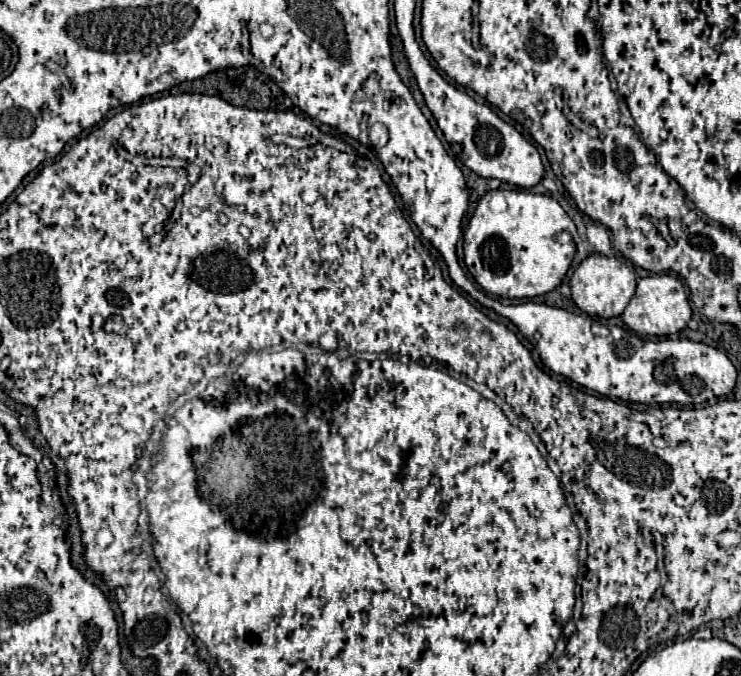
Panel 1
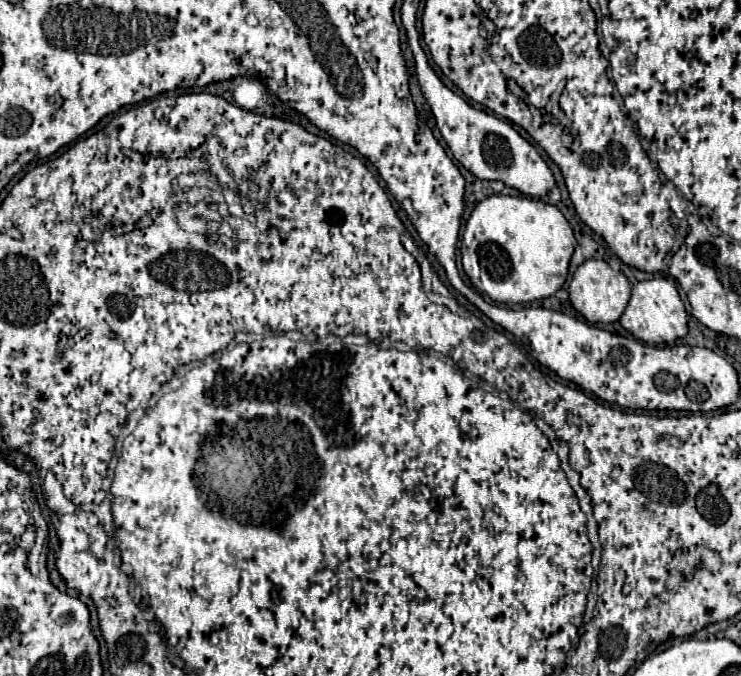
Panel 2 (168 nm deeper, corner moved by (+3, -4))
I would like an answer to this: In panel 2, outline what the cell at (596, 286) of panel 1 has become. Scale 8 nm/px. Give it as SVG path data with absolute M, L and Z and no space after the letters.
M585 260L573 274L573 280L569 284L571 304L573 308L587 318L587 322L617 322L629 302L631 296L631 284L625 278L623 272L615 272L605 260Z

